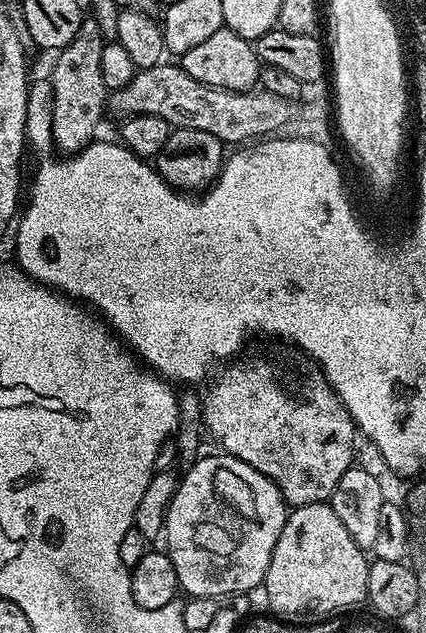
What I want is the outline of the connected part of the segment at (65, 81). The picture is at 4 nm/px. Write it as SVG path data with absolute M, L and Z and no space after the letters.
M88 16L78 28L78 36L74 36L68 47L55 55L56 63L50 75L53 88L53 144L57 151L65 155L80 153L97 137L96 129L110 98L108 86L102 80L105 45L106 38L100 35L99 24Z

